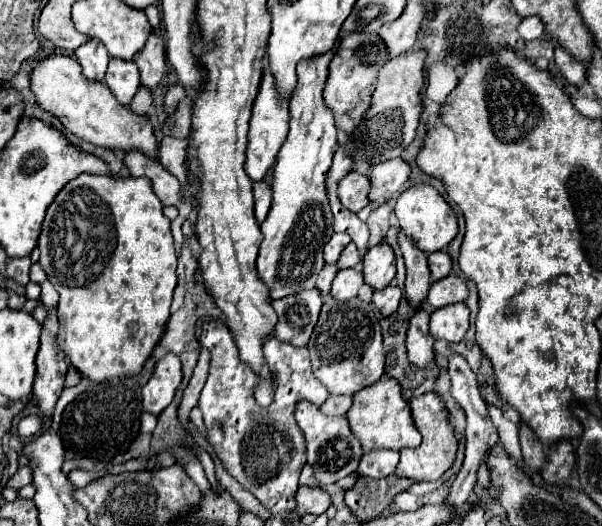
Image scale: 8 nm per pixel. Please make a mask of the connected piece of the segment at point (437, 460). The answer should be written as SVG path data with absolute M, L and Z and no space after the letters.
M424 393L420 397L414 397L410 401L410 407L412 407L412 419L416 423L416 429L422 433L422 443L414 449L400 451L400 463L396 467L396 475L412 479L412 481L436 481L454 463L458 439L454 437L454 429L450 427L446 419L448 415L446 407L436 393Z

